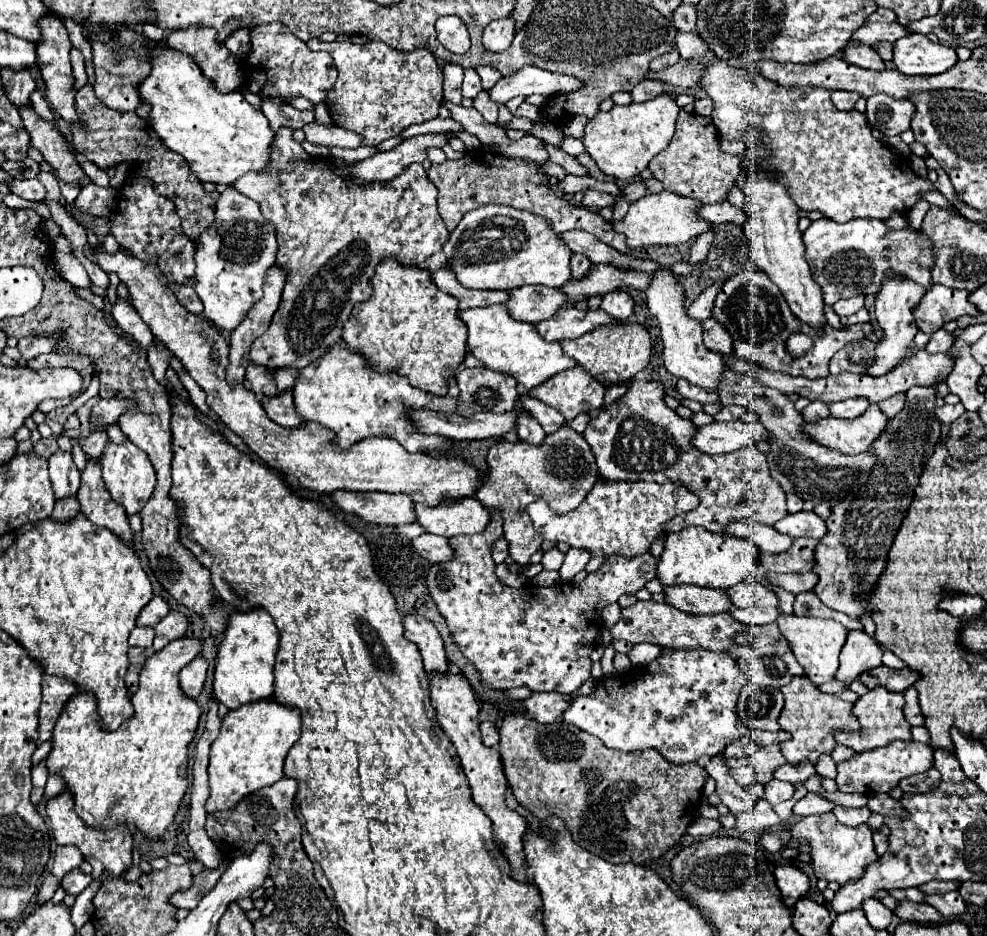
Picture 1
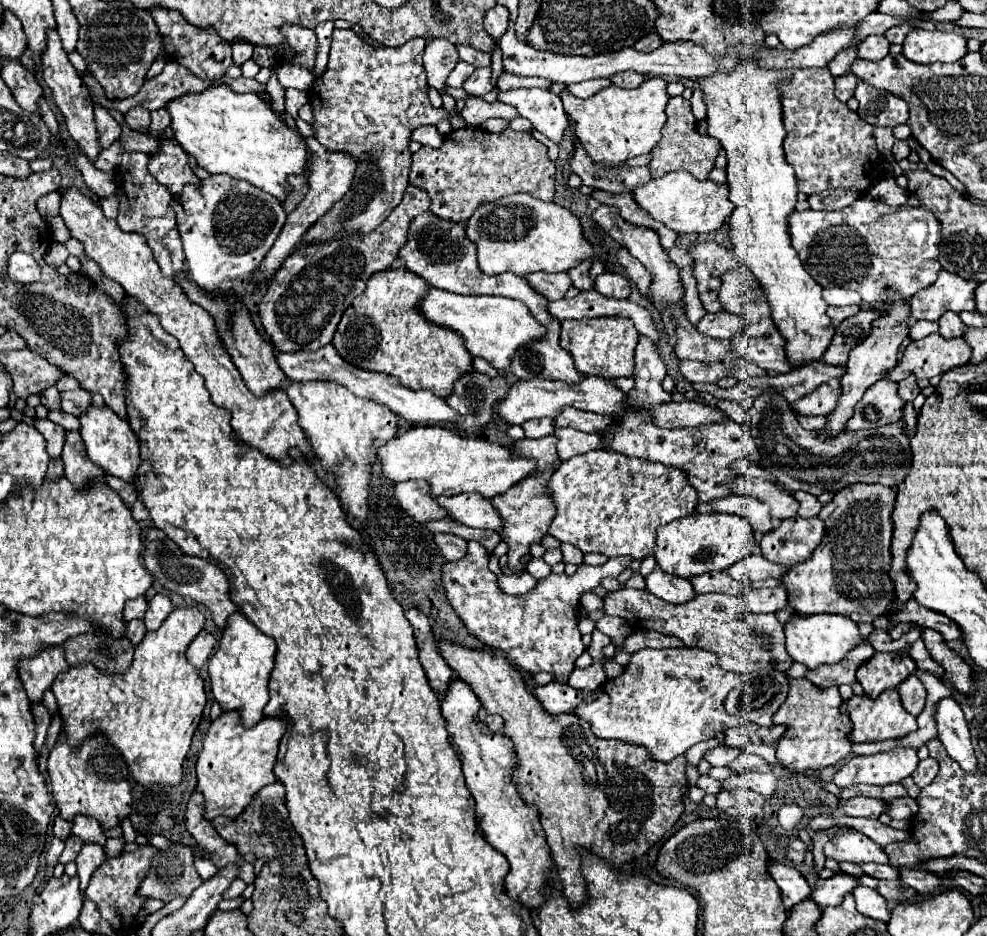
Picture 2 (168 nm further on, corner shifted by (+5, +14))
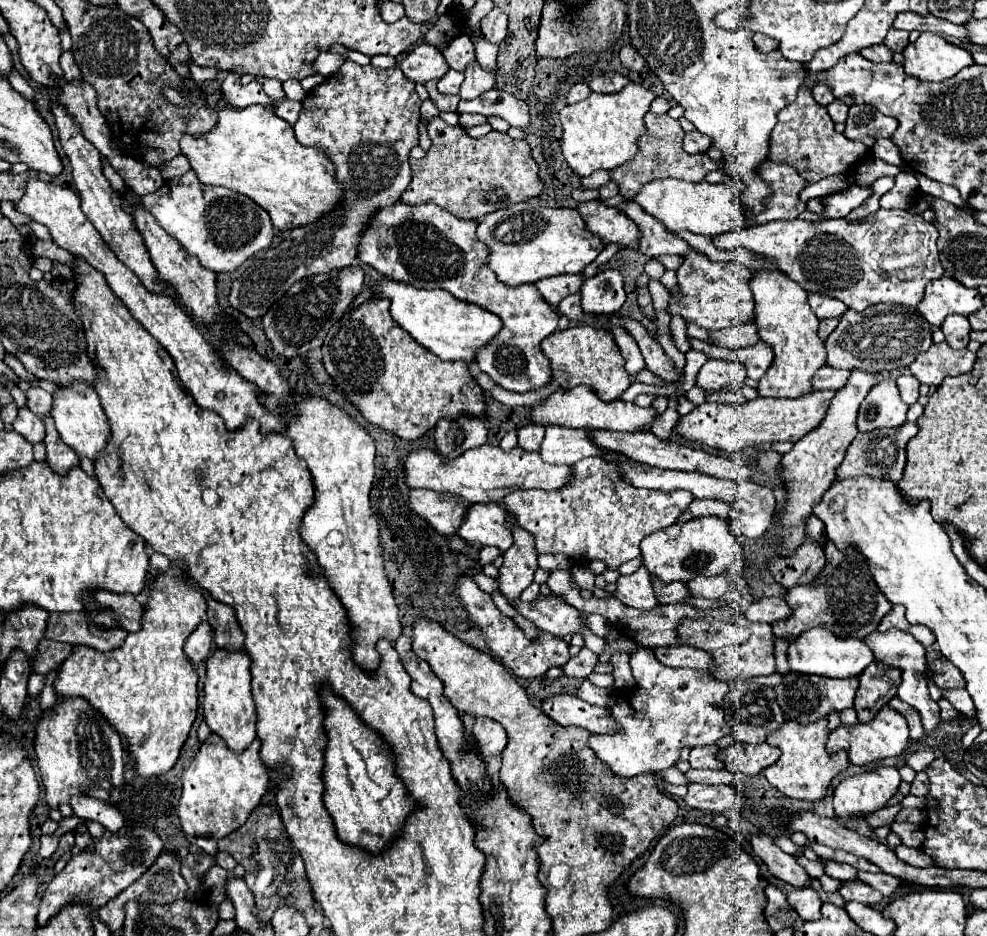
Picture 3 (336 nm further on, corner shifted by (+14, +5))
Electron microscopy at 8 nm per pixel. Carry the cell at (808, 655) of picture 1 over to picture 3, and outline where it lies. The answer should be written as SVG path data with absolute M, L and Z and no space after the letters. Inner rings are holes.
M810 629L802 633L788 647L788 663L792 671L798 671L798 673L846 679L846 677L858 677L872 661L874 661L874 653L864 641L852 639L852 637L848 639L832 637L832 633L826 633L826 629Z

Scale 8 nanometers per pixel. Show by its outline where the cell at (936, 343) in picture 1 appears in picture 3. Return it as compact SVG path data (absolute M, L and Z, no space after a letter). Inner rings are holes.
M950 315L944 323L942 323L942 333L946 335L946 343L954 349L964 349L970 341L970 323L968 317L962 315Z

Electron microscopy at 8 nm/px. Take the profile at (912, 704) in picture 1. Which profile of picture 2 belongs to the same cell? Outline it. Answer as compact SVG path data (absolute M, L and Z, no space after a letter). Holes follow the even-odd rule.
M911 674L907 676L899 686L897 686L899 694L901 694L901 704L903 708L913 714L913 716L919 716L923 712L923 706L925 706L925 686L921 684L921 680L917 678L917 674Z

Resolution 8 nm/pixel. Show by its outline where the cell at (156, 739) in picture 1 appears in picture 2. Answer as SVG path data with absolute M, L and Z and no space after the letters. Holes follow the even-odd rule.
M175 608L159 630L147 632L145 638L137 644L129 672L107 676L101 674L97 668L83 664L59 674L53 684L53 694L57 698L57 712L63 720L63 732L67 736L67 742L73 748L79 748L79 744L101 732L109 740L109 744L115 746L125 758L133 782L145 788L153 784L177 786L183 778L183 760L189 752L193 732L201 720L201 712L207 702L199 672L185 660L185 650L191 640L203 630L203 624L205 614L199 608Z

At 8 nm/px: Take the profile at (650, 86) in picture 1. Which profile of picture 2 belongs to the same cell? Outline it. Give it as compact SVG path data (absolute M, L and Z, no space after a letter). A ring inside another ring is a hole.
M631 70L619 72L619 76L613 76L613 78L611 78L611 82L613 82L615 86L621 86L621 88L639 88L639 84L643 84L643 80L645 80L643 74L631 72Z

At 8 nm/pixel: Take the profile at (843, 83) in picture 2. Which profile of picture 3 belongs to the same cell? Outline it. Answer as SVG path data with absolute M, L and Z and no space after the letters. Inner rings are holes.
M836 99L826 109L828 109L828 115L832 117L834 123L844 123L846 121L846 115L848 115L848 105L846 103L842 103L842 101Z

